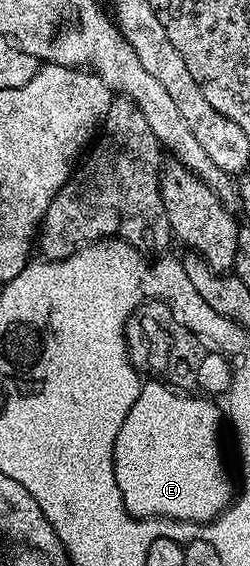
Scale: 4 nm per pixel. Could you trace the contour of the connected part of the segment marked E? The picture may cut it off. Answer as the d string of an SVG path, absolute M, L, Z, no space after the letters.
M144 382L140 386L137 401L133 401L133 409L129 409L129 417L125 417L125 425L121 425L117 433L117 441L113 445L117 489L121 489L125 509L136 519L209 523L222 515L233 499L231 479L227 476L223 451L219 448L219 411L210 403L210 398L195 393L180 393L164 383Z

